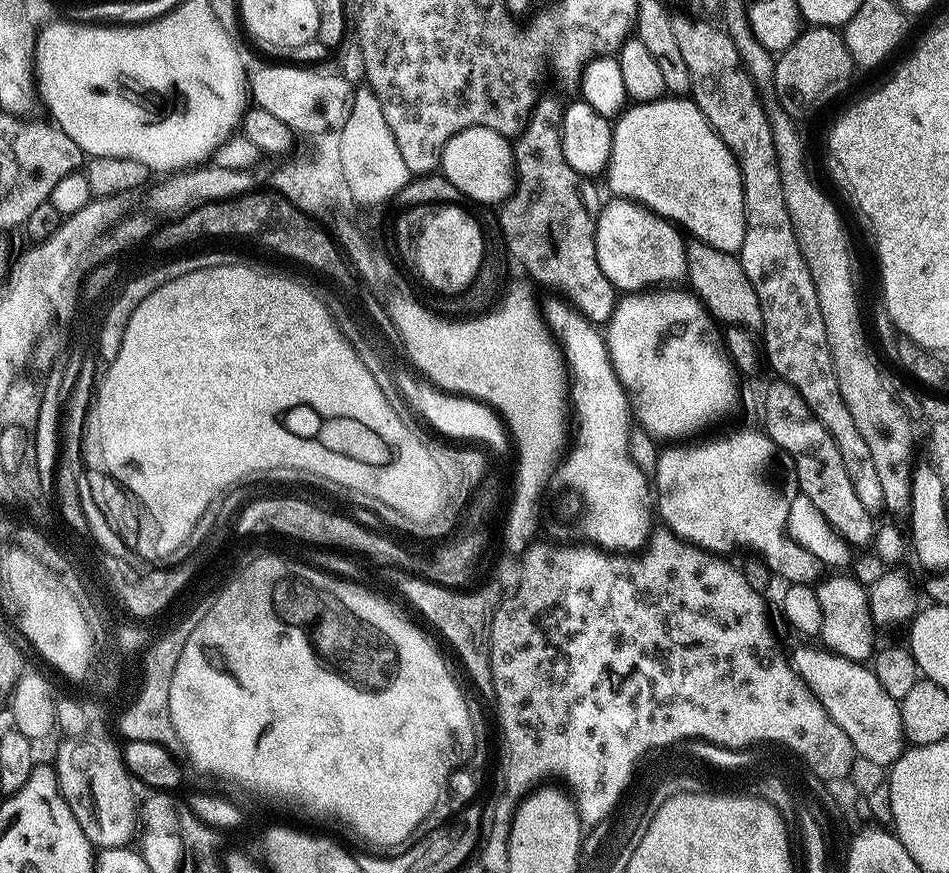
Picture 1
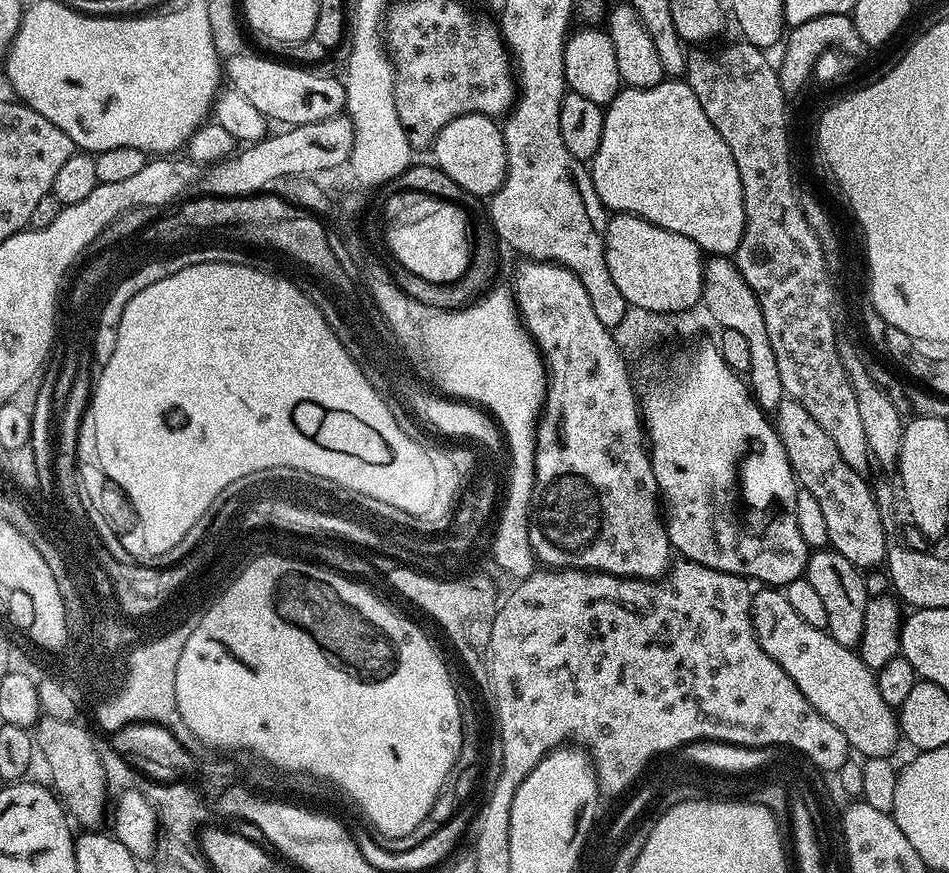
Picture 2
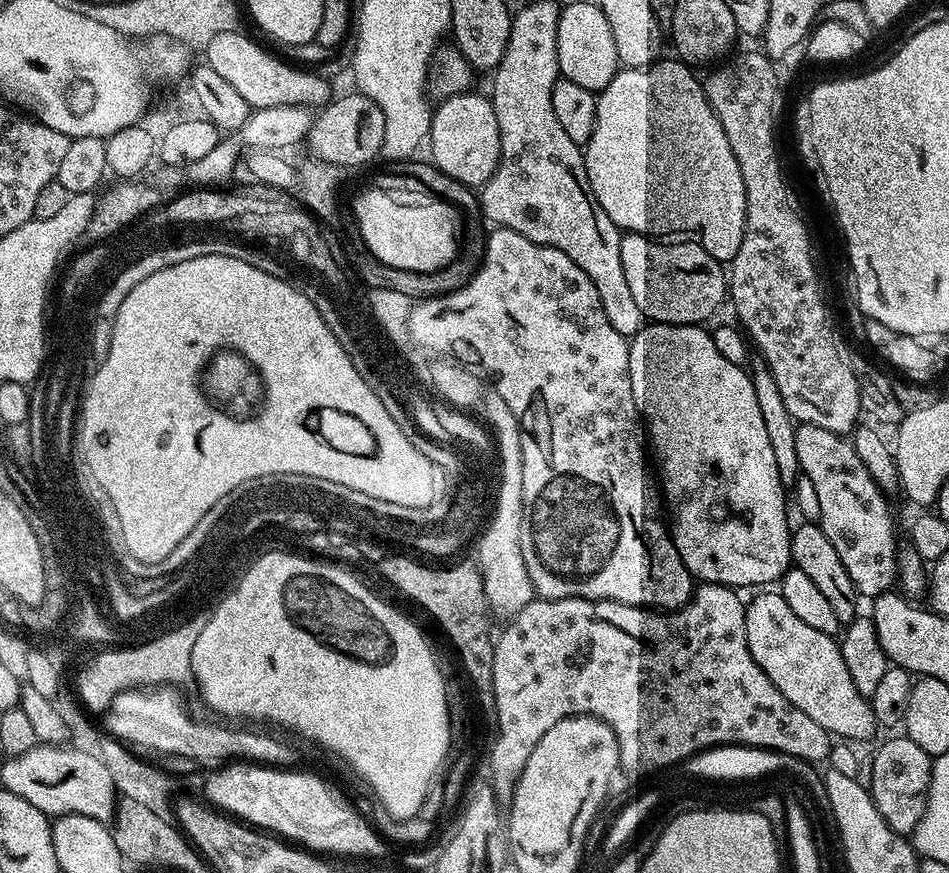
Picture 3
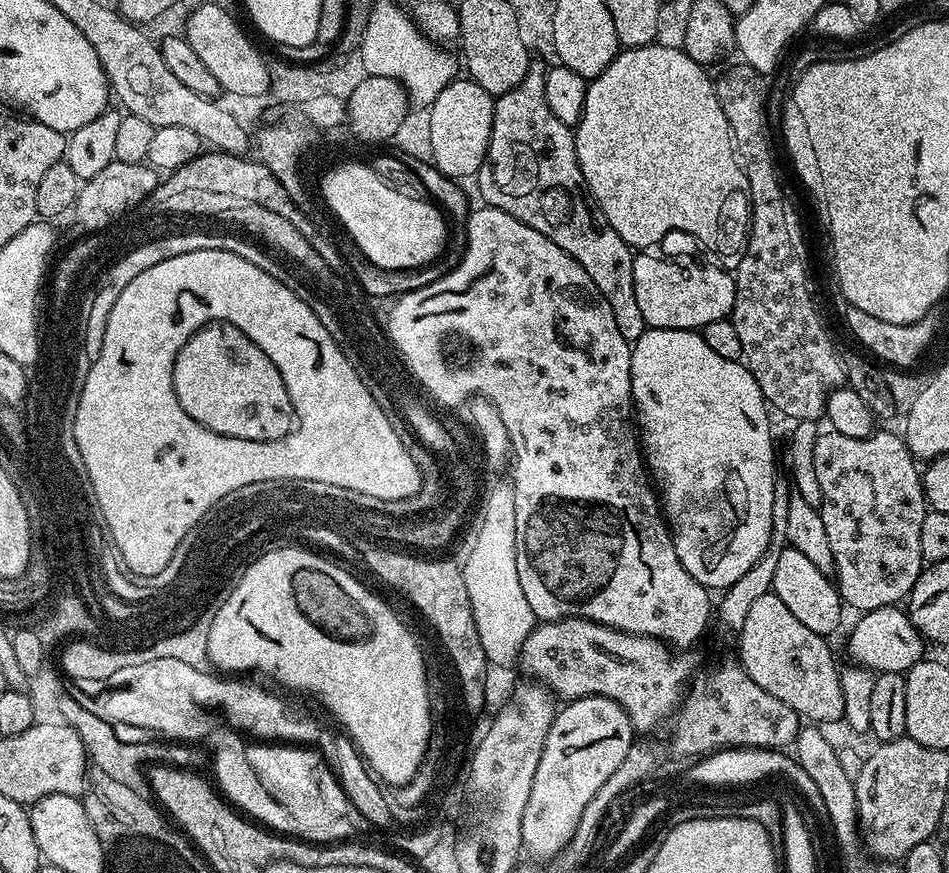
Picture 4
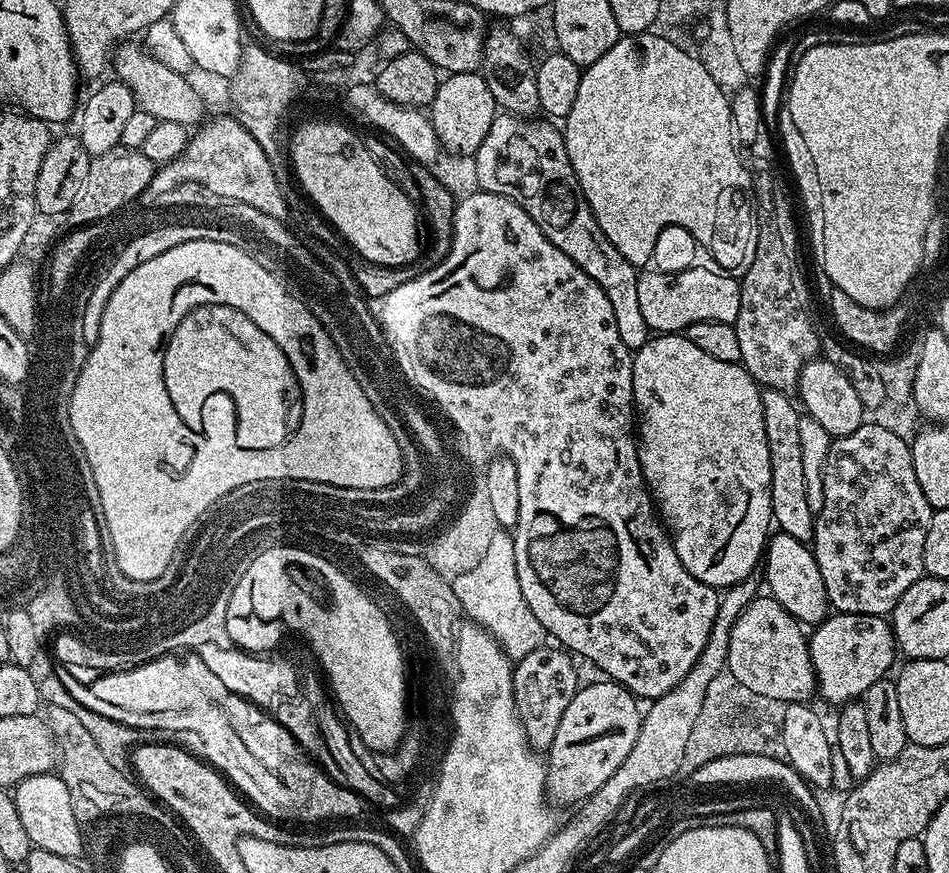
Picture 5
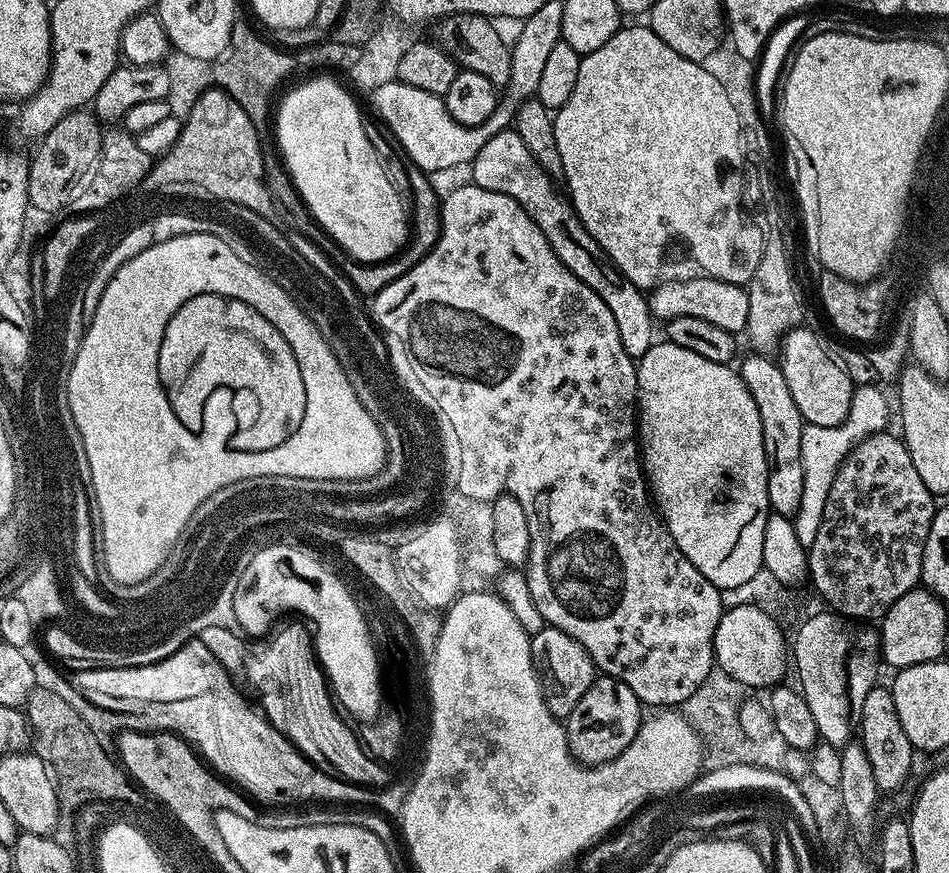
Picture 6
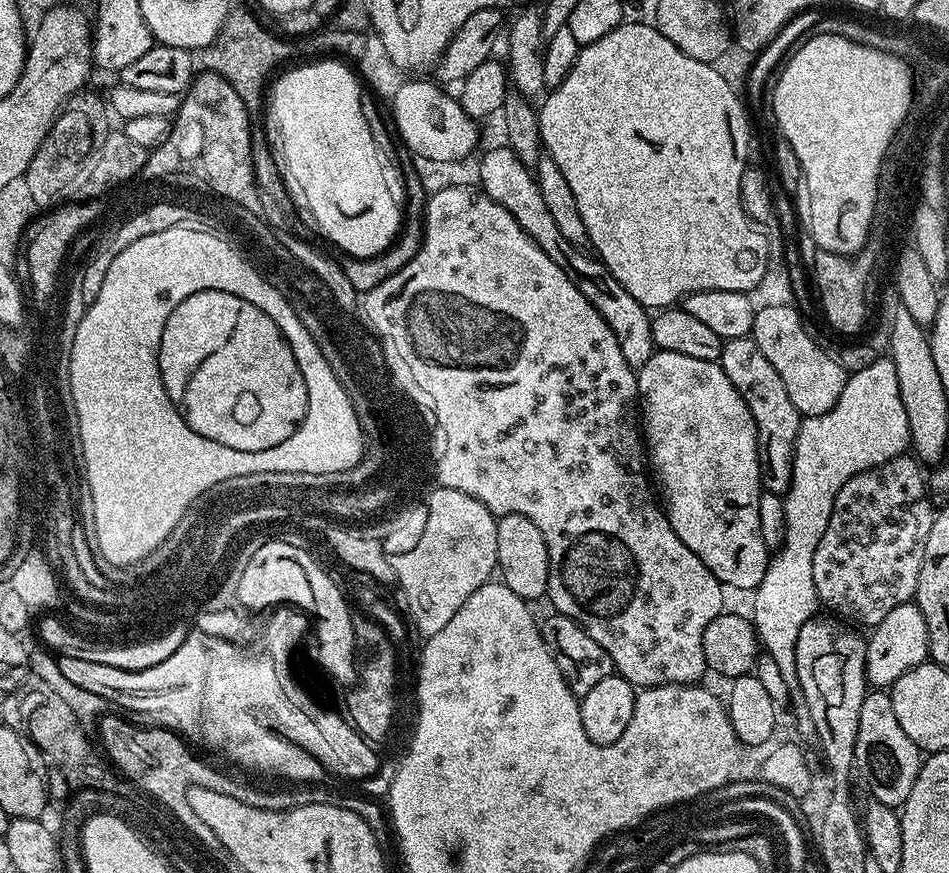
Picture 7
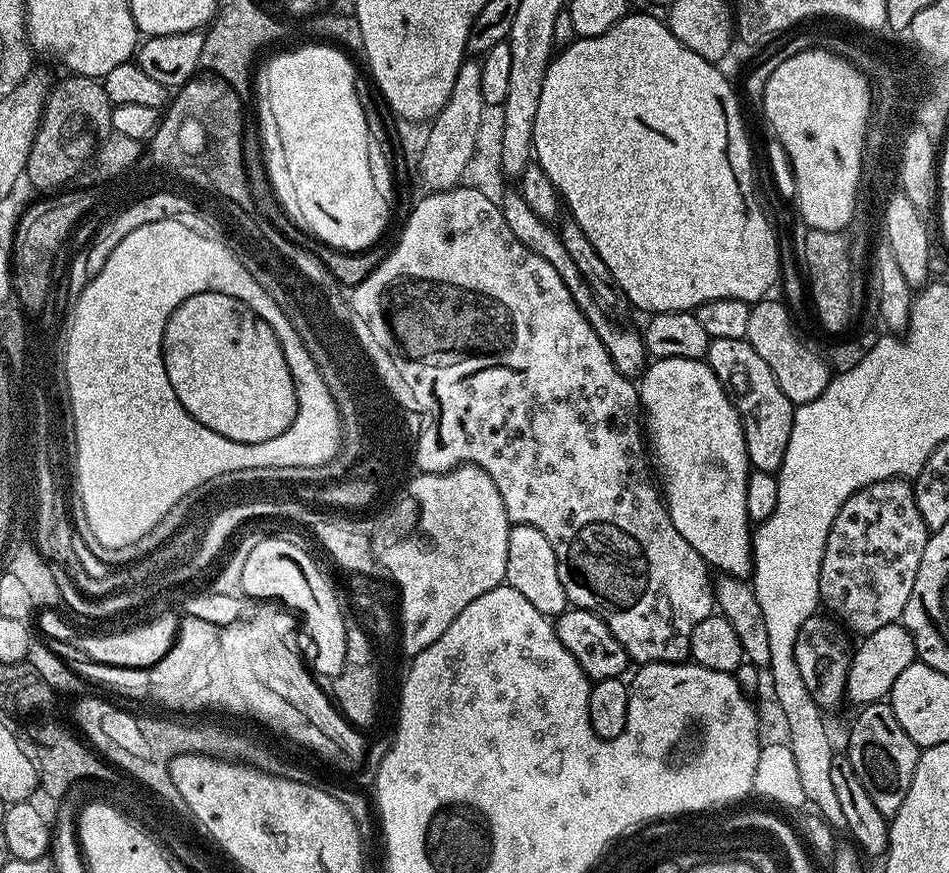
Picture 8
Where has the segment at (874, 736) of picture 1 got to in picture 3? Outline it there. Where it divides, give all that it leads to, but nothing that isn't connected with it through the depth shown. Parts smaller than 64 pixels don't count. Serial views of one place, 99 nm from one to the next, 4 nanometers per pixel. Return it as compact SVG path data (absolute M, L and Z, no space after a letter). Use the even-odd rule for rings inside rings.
M779 591L757 592L760 593L752 601L750 599L747 601L744 625L750 654L754 662L762 666L766 678L770 678L770 682L774 682L774 686L778 686L778 690L782 690L784 697L794 706L798 706L802 714L810 714L810 718L814 718L814 722L818 722L818 726L825 728L833 737L843 738L848 742L870 739L878 731L878 725L872 713L869 697L860 694L857 686L854 686L850 671L843 662L840 644L833 637L822 634L822 630L806 626L806 622L802 622L802 618L798 618L798 614L794 614L794 610L786 606L786 598L782 598Z

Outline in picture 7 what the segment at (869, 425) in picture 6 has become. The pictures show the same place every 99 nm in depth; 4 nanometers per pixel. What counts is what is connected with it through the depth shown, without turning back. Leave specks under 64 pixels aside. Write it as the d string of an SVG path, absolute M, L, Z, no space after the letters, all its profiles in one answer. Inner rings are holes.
M877 358L872 365L851 373L844 381L844 389L838 402L830 411L821 416L805 416L800 421L800 433L796 439L796 457L792 467L792 481L788 487L784 501L784 541L775 549L768 561L768 569L762 582L754 589L756 596L752 600L750 619L756 629L758 644L778 665L782 679L786 682L790 693L790 709L796 715L796 728L804 736L815 737L814 722L810 718L810 710L806 706L806 698L800 689L796 675L796 647L798 633L806 622L817 615L818 601L814 586L814 550L818 550L818 542L822 542L822 534L826 534L826 526L830 522L830 514L834 506L834 498L838 490L850 478L878 464L885 464L896 456L905 455L909 447L908 419L902 406L902 398L898 390L898 378L891 359Z

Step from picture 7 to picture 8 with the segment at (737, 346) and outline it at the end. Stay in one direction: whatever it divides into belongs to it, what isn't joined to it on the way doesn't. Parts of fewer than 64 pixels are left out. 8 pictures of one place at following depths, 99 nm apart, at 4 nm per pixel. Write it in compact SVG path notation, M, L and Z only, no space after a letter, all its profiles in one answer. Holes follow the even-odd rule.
M709 339L706 363L720 379L726 394L738 410L744 427L749 465L757 472L779 473L786 458L786 446L790 442L796 408L790 398L782 394L778 378L774 378L770 366L766 366L766 362L758 355L758 350L754 350L747 339Z

